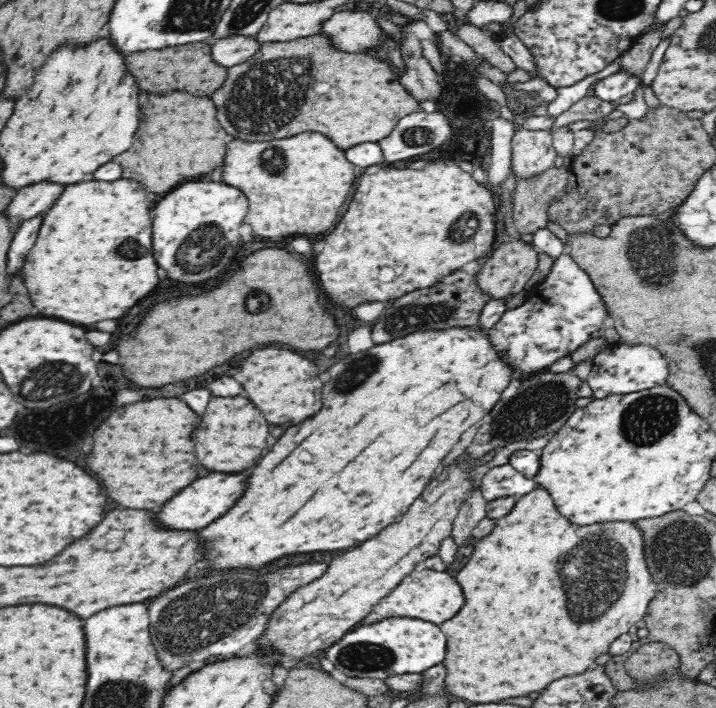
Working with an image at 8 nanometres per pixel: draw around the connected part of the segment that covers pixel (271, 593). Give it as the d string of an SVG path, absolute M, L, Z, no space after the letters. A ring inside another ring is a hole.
M312 560L310 562L296 565L285 565L268 572L257 570L232 569L220 574L212 574L194 581L174 585L163 591L157 597L150 600L148 616L150 619L150 641L156 649L158 663L164 671L178 670L185 666L197 667L210 657L230 657L240 652L246 644L255 642L267 629L268 621L273 612L282 604L295 590L306 586L309 582L320 578L328 568L324 560Z

